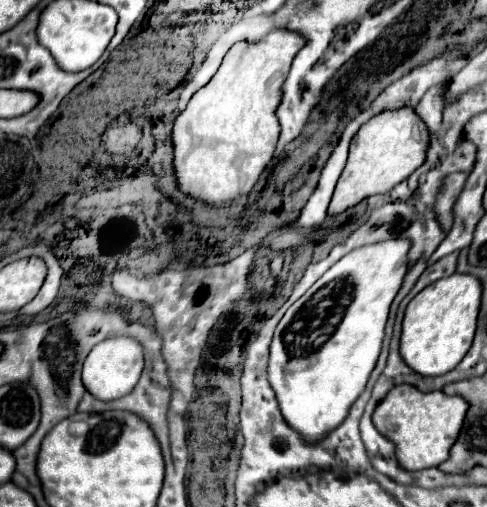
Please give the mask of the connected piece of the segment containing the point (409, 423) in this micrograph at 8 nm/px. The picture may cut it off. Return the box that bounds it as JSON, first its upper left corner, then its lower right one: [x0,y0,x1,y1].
[372,384,468,472]

